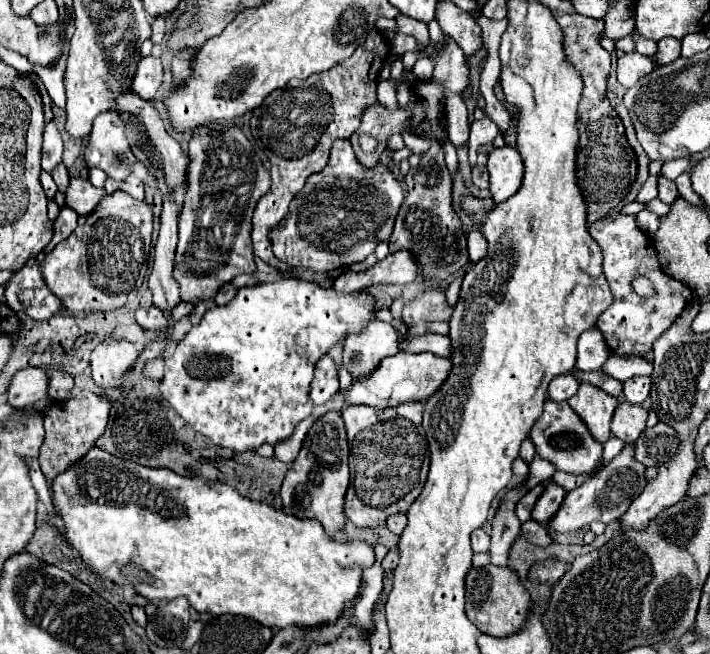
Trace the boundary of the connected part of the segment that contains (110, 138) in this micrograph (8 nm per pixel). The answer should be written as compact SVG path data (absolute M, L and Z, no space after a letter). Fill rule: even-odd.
M117 110L99 114L85 144L89 168L101 168L109 178L123 182L137 164L125 136L125 122Z

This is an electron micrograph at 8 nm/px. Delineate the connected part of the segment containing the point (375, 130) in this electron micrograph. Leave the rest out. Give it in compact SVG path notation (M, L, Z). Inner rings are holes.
M423 80L423 84L417 84L415 88L411 88L411 98L407 102L407 106L397 106L397 110L387 110L385 106L381 106L379 102L371 104L369 108L365 108L363 112L363 118L361 118L361 126L357 128L357 132L349 138L349 142L353 144L353 150L355 150L355 156L357 156L357 162L363 166L363 168L375 168L375 164L379 162L381 154L385 152L387 148L387 138L393 136L393 134L413 134L413 136L419 136L419 138L431 138L435 140L437 144L443 144L445 140L445 130L443 130L443 124L441 120L445 118L445 88L441 84L437 84L437 80ZM363 132L369 132L373 134L377 140L379 140L379 148L375 154L365 154L359 146L359 134Z

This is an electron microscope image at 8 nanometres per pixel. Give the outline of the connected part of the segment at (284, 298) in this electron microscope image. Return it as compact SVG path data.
M295 278L239 288L237 296L227 306L213 306L207 310L203 320L175 346L173 356L165 358L161 394L175 412L195 428L195 432L211 438L223 448L255 452L263 444L275 446L287 440L301 420L311 416L313 402L309 396L309 384L317 360L347 334L363 332L375 312L375 296L367 290L347 294Z

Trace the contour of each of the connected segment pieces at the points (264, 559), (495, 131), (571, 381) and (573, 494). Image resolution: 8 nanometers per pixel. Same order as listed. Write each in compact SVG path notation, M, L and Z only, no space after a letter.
M93 446L89 450L89 454L85 454L81 460L71 464L71 468L67 468L65 472L61 472L57 478L51 480L51 498L53 498L53 506L55 506L57 516L65 524L65 532L63 532L65 544L69 544L69 548L77 550L83 564L93 574L101 576L103 580L111 580L111 582L121 584L121 586L133 586L137 594L141 594L143 598L147 598L151 602L153 600L173 600L173 598L183 596L201 614L213 614L213 616L239 614L239 616L253 618L253 620L257 620L265 626L271 626L271 628L285 628L291 624L299 624L299 626L317 626L323 622L333 624L341 616L343 604L349 604L351 598L357 596L357 592L361 588L361 572L365 566L373 566L373 556L375 556L373 548L365 542L351 542L351 544L349 542L335 542L325 534L325 530L321 528L321 524L317 524L317 520L301 520L301 518L289 516L281 510L275 510L269 504L253 502L253 500L237 494L227 484L211 482L205 478L179 476L171 468L141 466L141 464L135 464L131 460L109 454L97 446Z
M485 116L483 120L475 120L470 126L469 144L468 144L468 160L471 168L477 164L477 148L483 144L491 144L497 136L499 136L499 128L497 124L493 124L489 120L489 116Z
M561 374L551 380L549 398L555 402L563 402L563 400L569 400L571 396L575 396L577 390L579 390L579 380L575 380L573 374Z
M625 446L625 450L617 458L613 458L613 462L609 462L603 470L599 470L593 478L585 480L581 486L567 492L561 508L549 522L549 528L559 534L571 534L571 532L585 528L587 524L591 524L595 520L609 524L609 522L621 518L627 512L633 498L639 496L647 484L647 480L643 478L643 472L645 472L645 466L633 458L633 448Z

